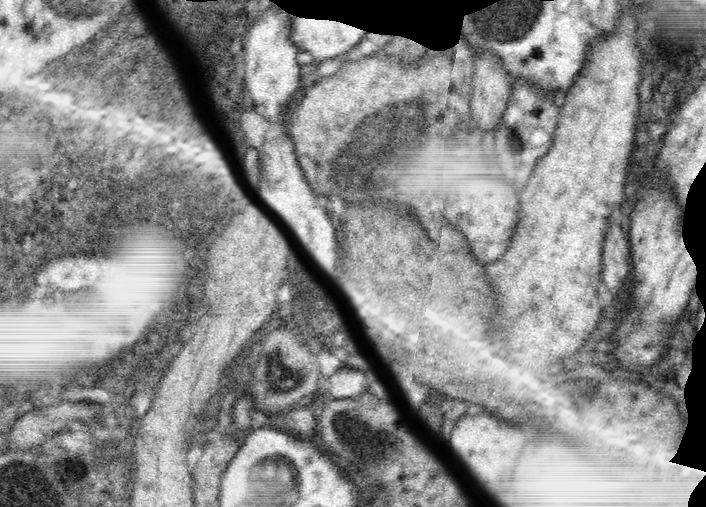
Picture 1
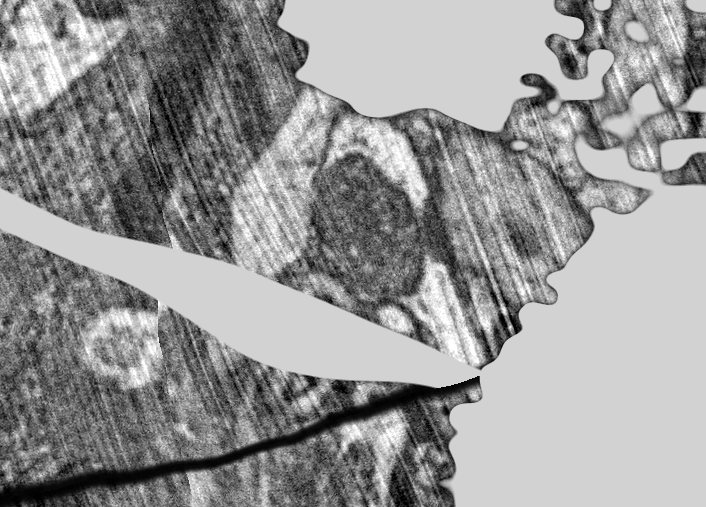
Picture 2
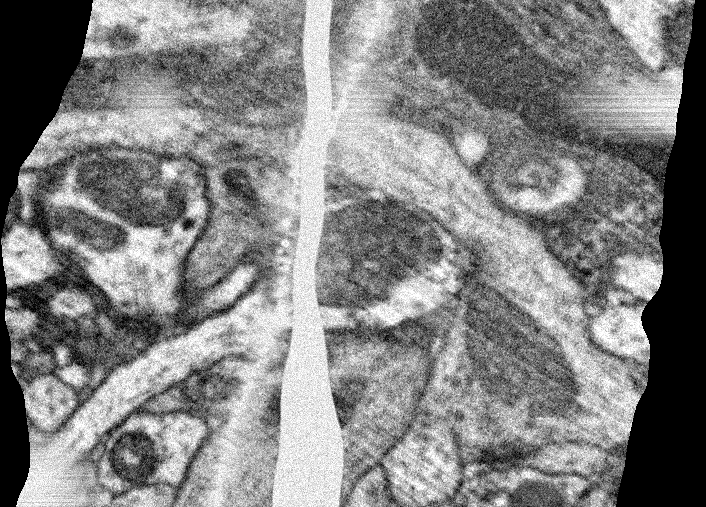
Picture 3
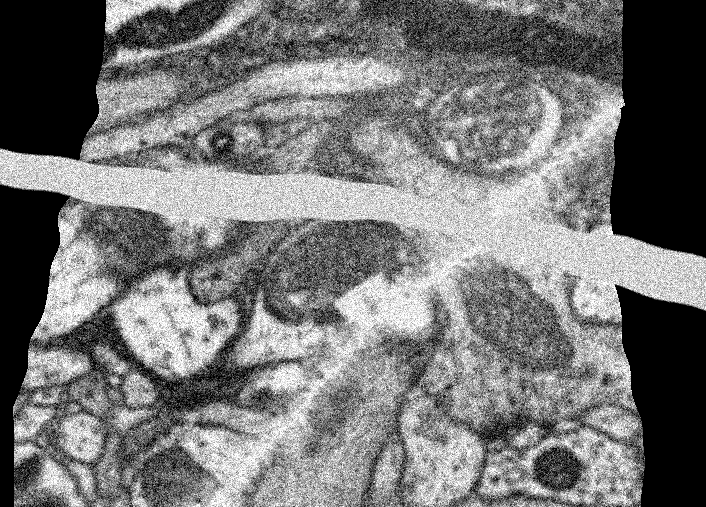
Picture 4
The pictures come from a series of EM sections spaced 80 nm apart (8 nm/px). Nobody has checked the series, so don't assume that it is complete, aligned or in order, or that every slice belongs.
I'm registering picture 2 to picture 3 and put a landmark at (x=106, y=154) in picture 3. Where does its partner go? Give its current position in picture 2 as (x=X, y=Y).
(x=271, y=498)

